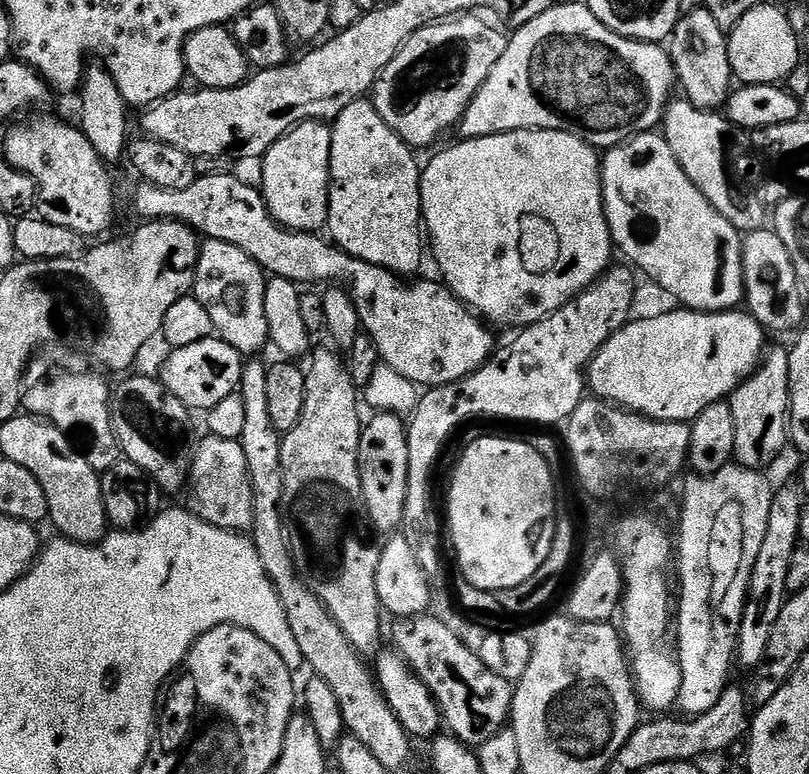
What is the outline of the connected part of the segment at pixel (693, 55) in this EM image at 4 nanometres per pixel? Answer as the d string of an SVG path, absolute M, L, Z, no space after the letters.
M708 7L696 8L681 15L670 37L670 55L679 87L684 87L683 95L692 105L707 112L723 109L727 105L734 91L728 37L725 28L718 26Z

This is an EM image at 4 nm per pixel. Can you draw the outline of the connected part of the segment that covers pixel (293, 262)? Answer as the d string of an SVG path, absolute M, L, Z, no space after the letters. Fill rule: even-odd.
M212 172L209 176L197 175L196 180L190 186L186 186L186 190L166 190L147 182L140 182L137 185L136 212L141 216L139 218L141 221L176 220L201 237L230 242L230 246L238 246L238 250L246 253L268 276L281 276L293 280L297 286L320 286L325 282L335 282L347 288L358 310L360 327L373 340L383 367L402 374L402 378L410 378L410 382L418 386L430 389L458 382L474 374L494 355L493 329L467 304L461 304L460 299L448 290L447 284L443 282L435 284L432 280L416 278L407 288L404 285L407 283L402 282L401 277L395 276L390 270L379 268L370 262L356 260L323 235L315 232L291 232L270 214L263 195L255 183L247 184L246 181L239 180L236 176L227 176L224 172Z

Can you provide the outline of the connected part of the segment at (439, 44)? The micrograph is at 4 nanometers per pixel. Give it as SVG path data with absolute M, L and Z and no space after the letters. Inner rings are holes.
M461 14L434 24L427 24L418 30L394 54L394 58L382 70L370 93L372 104L382 114L382 118L405 140L409 148L421 150L428 148L443 132L448 132L459 125L464 112L470 106L474 94L490 78L494 62L506 54L508 36L498 29L491 28L480 14Z

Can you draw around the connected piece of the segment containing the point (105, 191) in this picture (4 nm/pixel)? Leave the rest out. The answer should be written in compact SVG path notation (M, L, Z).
M52 116L15 124L7 129L2 156L34 178L39 215L54 222L54 226L66 226L66 230L74 230L85 238L106 231L116 216L116 188L108 173L111 172L109 165L105 164L98 150L90 146L79 127L72 125L71 128Z

